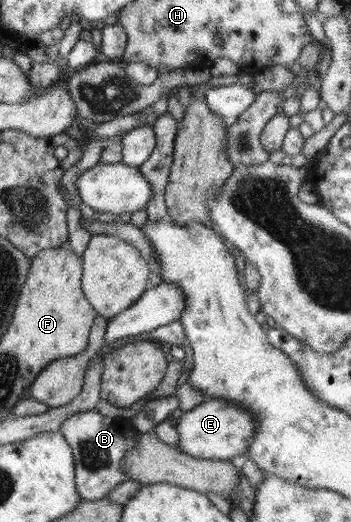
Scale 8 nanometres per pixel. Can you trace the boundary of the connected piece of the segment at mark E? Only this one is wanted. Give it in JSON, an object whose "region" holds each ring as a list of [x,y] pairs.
{"region":[[[205,399],[191,411],[184,412],[175,429],[179,435],[177,450],[180,452],[194,459],[239,462],[256,434],[257,422],[242,407],[228,402],[227,399]]]}

